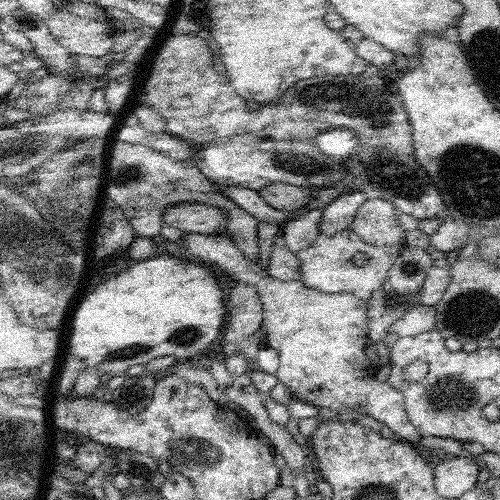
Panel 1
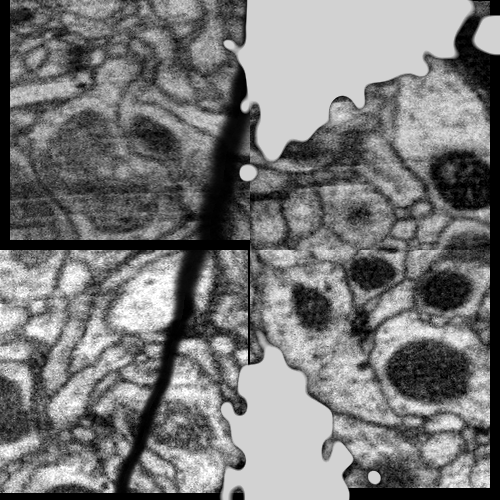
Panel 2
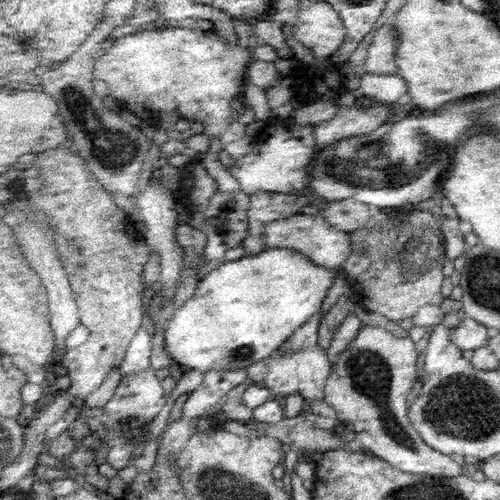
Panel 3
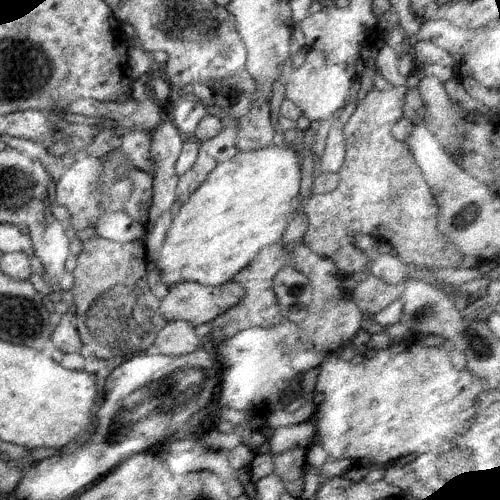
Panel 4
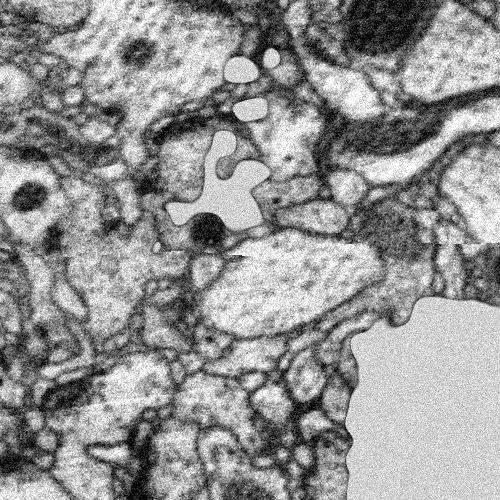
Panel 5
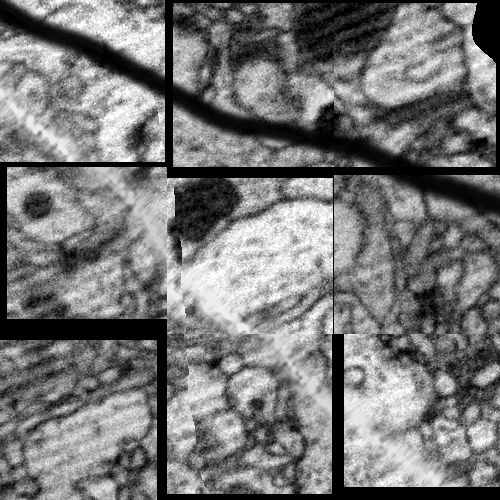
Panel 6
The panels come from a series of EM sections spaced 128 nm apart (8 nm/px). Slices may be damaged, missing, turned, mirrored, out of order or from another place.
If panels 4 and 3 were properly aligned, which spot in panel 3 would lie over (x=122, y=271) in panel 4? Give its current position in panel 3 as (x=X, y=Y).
(x=384, y=291)

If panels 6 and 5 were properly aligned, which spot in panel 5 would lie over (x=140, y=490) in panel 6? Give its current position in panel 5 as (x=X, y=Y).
(x=157, y=457)

